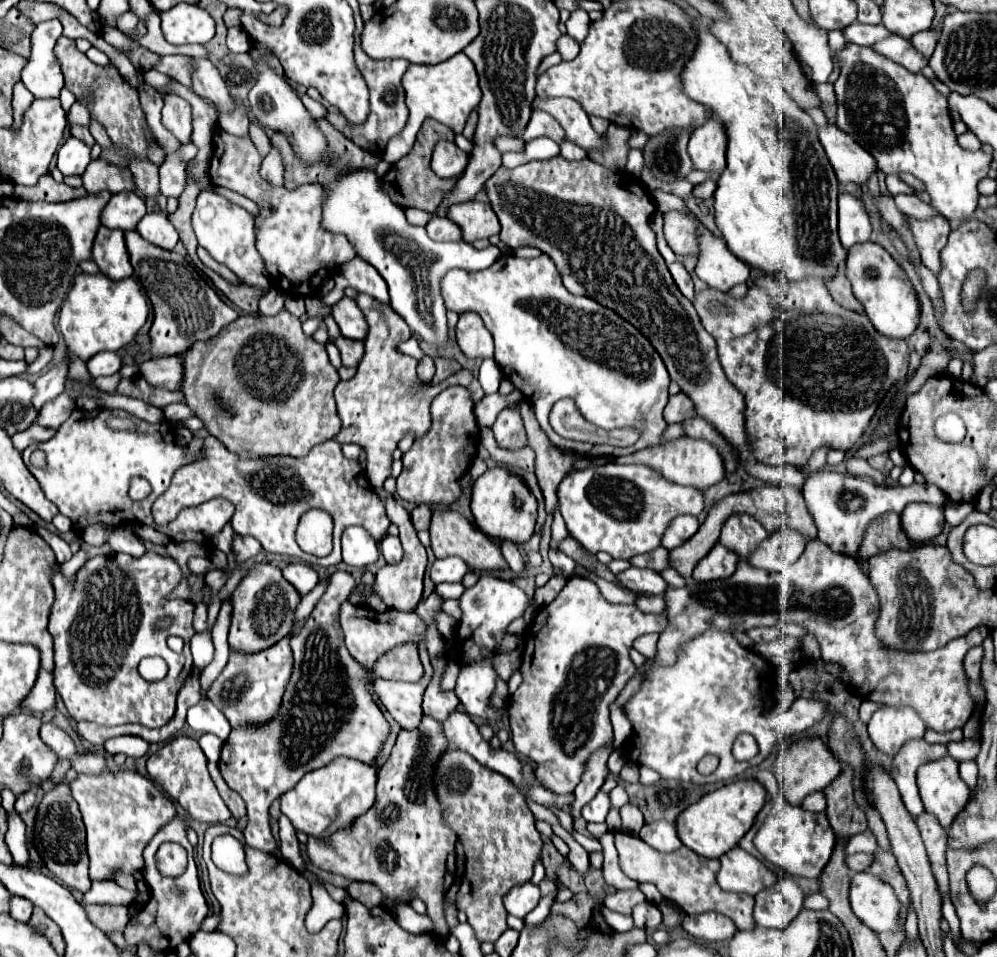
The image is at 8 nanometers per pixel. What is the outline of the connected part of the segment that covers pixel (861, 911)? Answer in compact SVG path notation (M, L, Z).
M871 873L851 877L849 901L853 913L875 933L891 931L899 925L899 901L893 889Z

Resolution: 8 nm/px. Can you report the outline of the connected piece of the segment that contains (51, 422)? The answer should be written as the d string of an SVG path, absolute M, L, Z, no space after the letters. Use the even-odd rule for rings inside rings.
M61 393L59 397L55 397L53 401L49 401L49 403L43 405L37 423L43 425L43 427L57 429L63 421L69 419L69 413L73 413L75 407L77 407L75 401L67 393Z

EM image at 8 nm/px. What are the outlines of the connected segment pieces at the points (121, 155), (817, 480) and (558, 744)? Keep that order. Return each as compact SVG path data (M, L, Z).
M61 37L61 41L57 41L55 45L55 53L57 59L61 63L63 75L65 75L65 85L69 91L75 93L75 97L85 95L87 91L93 93L93 101L89 103L89 111L91 117L101 121L101 125L105 127L113 149L107 149L101 153L99 159L103 159L105 163L111 163L119 169L129 169L129 155L135 159L149 159L147 157L147 149L151 143L155 143L155 137L147 125L145 113L139 105L139 93L137 89L133 89L121 75L117 69L107 69L107 67L99 67L93 61L89 61L89 57L85 53L81 53L75 47L73 39Z
M803 467L803 475L805 475L805 485L803 485L803 497L807 503L809 513L815 519L815 525L819 529L819 539L823 543L827 543L833 551L837 553L845 553L845 555L853 555L857 557L857 549L861 543L861 537L865 533L865 527L869 525L869 521L873 521L875 517L895 511L901 513L905 509L907 503L913 501L925 501L925 503L935 503L935 505L943 505L945 503L945 493L941 493L941 489L937 489L937 485L909 485L909 487L879 487L873 481L865 481L865 479L847 479L847 475L837 473L837 471L809 471Z
M571 577L553 603L541 607L525 631L523 647L523 683L509 699L509 721L517 753L535 763L535 775L541 785L553 793L573 793L585 773L589 757L605 747L613 745L613 729L609 721L609 703L617 699L627 681L635 675L637 667L629 659L633 641L645 633L661 633L667 617L655 613L643 613L635 605L609 603L599 587L585 577Z

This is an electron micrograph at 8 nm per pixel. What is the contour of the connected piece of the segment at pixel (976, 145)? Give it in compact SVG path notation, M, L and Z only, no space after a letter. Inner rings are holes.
M971 131L959 135L959 145L961 145L963 149L969 149L969 151L977 151L977 149L981 149L981 141L979 141Z

